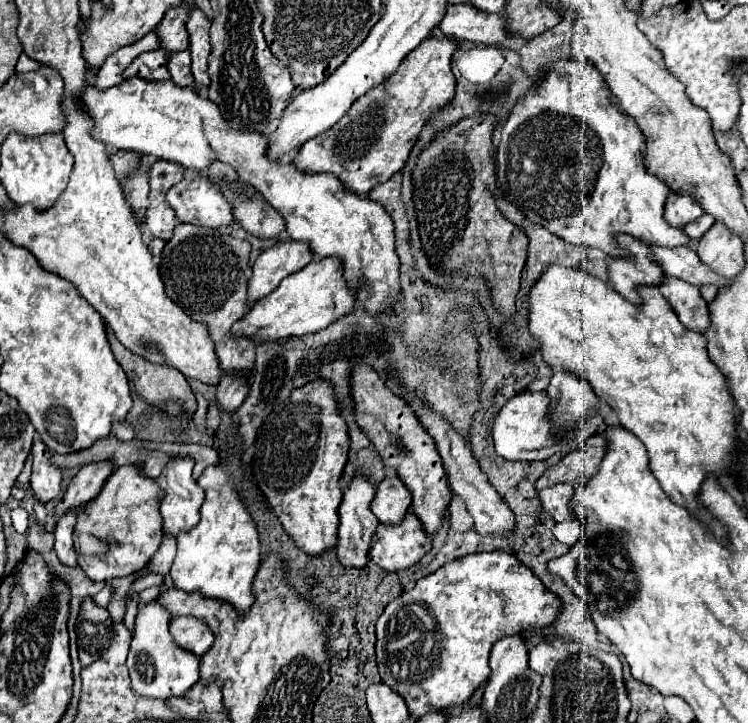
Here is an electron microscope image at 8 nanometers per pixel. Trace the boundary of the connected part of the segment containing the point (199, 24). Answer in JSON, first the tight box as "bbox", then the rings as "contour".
{"bbox":[186,7,210,87],"contour":[[[192,7],[190,19],[186,23],[190,33],[190,51],[192,51],[192,75],[198,87],[208,87],[208,55],[210,55],[210,19],[198,9]]]}

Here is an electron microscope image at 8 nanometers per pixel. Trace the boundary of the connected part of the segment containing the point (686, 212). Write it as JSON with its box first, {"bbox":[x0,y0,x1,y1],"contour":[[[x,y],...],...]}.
{"bbox":[664,193,704,227],"contour":[[[670,193],[668,195],[664,217],[670,225],[684,227],[686,223],[698,219],[702,213],[704,213],[704,209],[690,195],[682,195],[682,193]]]}

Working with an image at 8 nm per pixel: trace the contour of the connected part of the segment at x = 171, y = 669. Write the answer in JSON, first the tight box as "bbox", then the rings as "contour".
{"bbox":[128,601,200,699],"contour":[[[158,601],[142,605],[136,615],[130,653],[128,653],[128,669],[130,669],[132,689],[144,697],[166,699],[172,695],[182,695],[188,691],[188,687],[192,687],[198,681],[200,657],[174,643],[168,629],[170,619],[172,615]]]}

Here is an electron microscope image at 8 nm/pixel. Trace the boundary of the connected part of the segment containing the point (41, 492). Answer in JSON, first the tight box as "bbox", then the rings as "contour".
{"bbox":[30,439,62,503],"contour":[[[34,439],[32,457],[34,457],[34,465],[32,465],[30,487],[40,503],[48,503],[50,499],[58,497],[58,493],[60,493],[62,473],[56,465],[50,463],[50,451],[46,449],[46,445],[40,439]]]}

